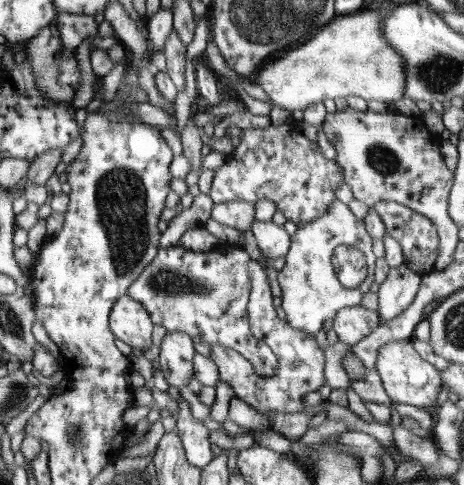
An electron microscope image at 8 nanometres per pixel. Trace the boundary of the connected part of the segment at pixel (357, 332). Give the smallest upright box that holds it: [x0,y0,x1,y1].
[333,306,380,345]

